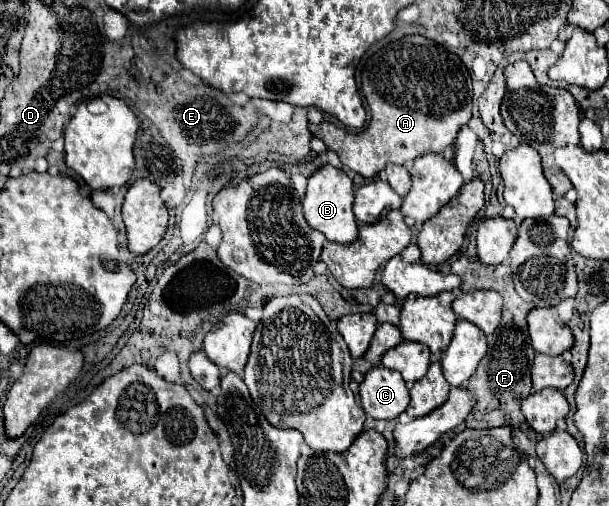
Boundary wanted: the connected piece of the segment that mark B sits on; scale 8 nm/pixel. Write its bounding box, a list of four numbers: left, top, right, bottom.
[303,165,359,243]

